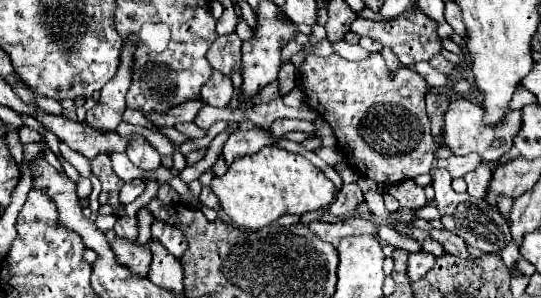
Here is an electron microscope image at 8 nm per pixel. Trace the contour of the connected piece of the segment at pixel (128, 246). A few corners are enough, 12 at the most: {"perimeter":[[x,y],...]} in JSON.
{"perimeter":[[115,237],[111,249],[117,259],[147,275],[151,253],[137,241]]}

